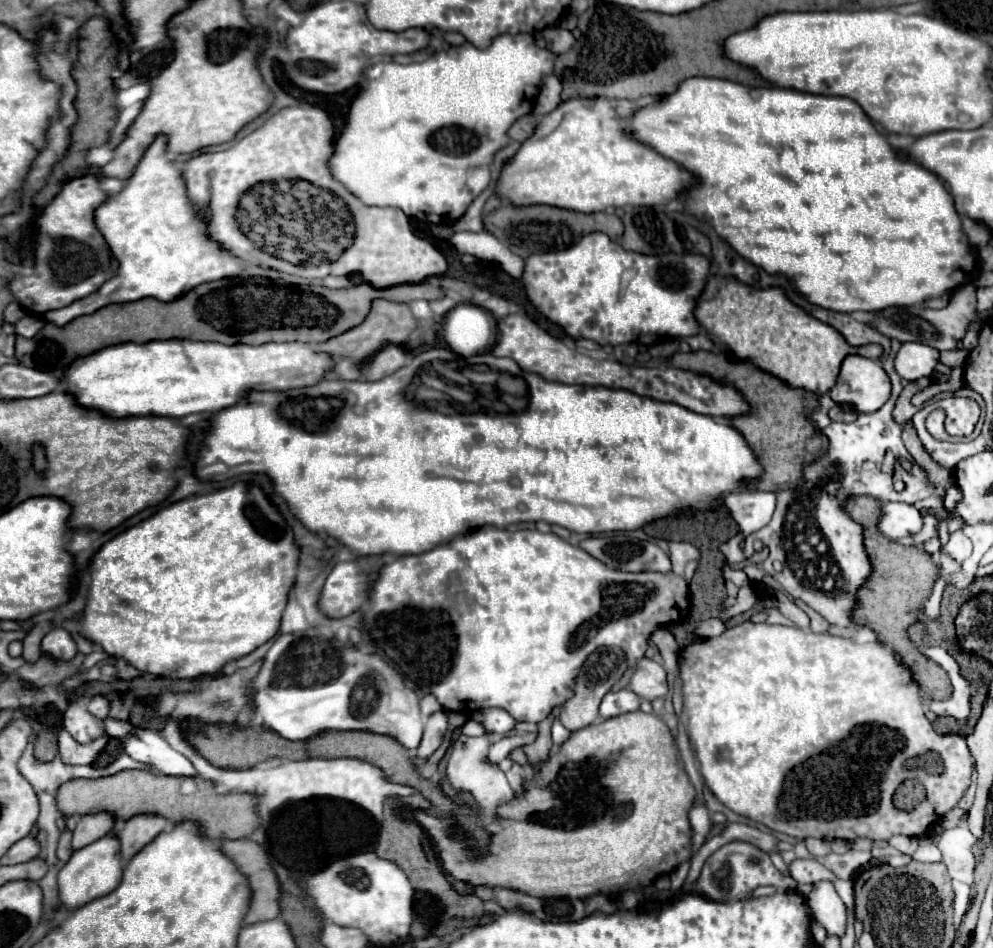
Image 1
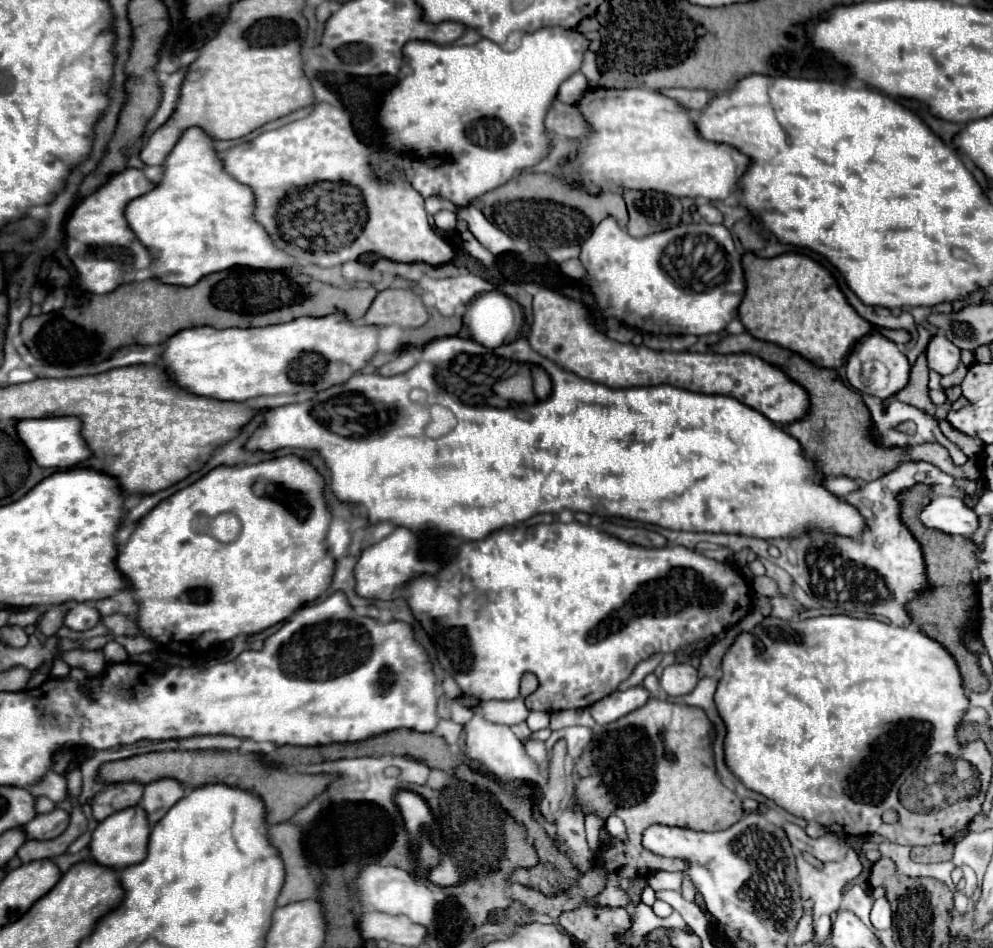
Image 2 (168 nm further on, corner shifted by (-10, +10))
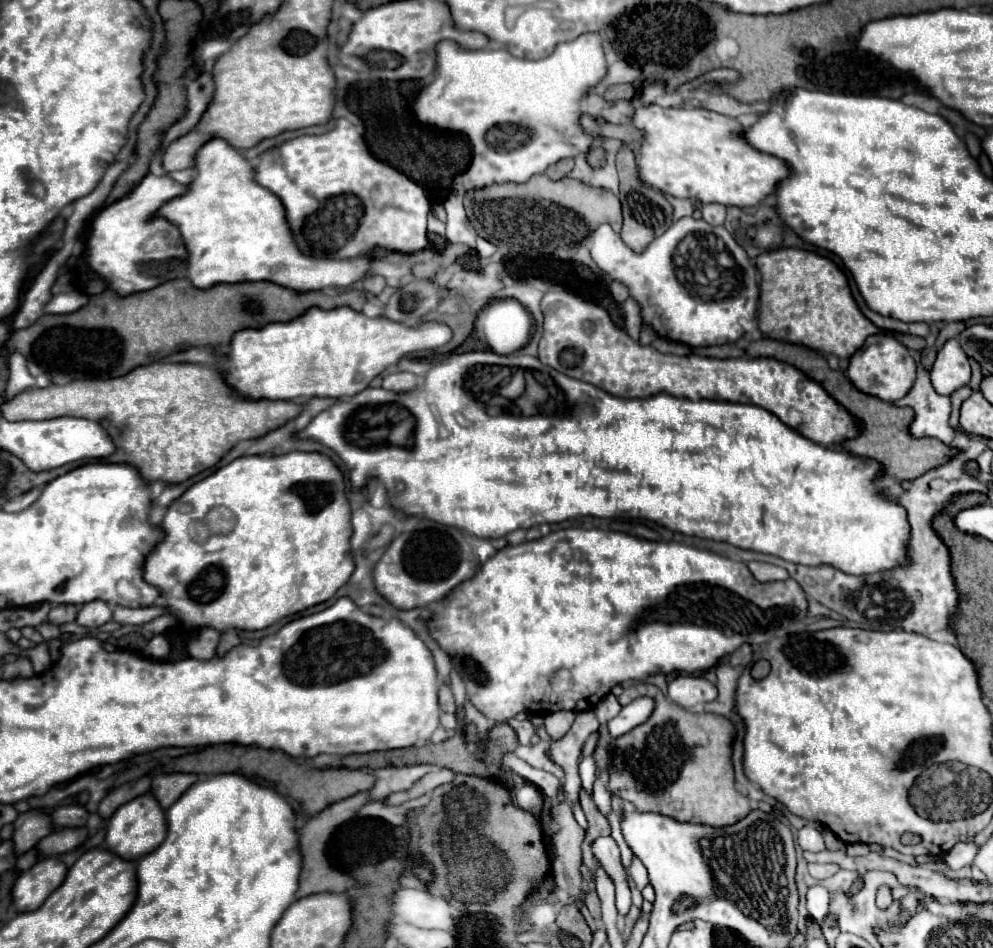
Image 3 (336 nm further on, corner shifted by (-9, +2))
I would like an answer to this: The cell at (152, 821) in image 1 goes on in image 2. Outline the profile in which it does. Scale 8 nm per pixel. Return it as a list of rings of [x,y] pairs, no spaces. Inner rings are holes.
[[[158,780],[148,786],[144,786],[144,794],[140,800],[140,806],[144,808],[150,826],[154,826],[162,816],[180,800],[184,798],[186,788],[176,780]]]

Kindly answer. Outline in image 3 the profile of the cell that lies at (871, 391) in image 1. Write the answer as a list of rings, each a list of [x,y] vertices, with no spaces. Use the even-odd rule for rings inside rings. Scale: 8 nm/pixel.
[[[887,332],[875,334],[875,340],[867,340],[849,360],[849,368],[847,368],[849,378],[853,380],[853,384],[865,392],[865,394],[873,394],[885,402],[895,402],[899,398],[903,398],[917,376],[917,364],[911,358],[909,350],[893,336]]]

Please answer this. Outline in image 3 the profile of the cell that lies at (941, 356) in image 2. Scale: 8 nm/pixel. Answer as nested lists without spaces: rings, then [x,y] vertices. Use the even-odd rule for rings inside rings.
[[[947,340],[931,368],[931,384],[937,394],[951,396],[971,380],[969,358],[957,340]]]

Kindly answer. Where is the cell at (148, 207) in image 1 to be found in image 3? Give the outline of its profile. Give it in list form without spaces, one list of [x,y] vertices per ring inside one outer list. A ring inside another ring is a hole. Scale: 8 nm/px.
[[[213,138],[197,152],[195,172],[197,176],[189,184],[187,194],[173,198],[159,210],[161,216],[181,230],[189,248],[189,280],[193,286],[211,288],[225,282],[269,280],[307,292],[331,286],[345,288],[369,274],[369,258],[365,256],[349,260],[305,256],[293,240],[281,200],[255,180],[253,166],[225,140]]]

